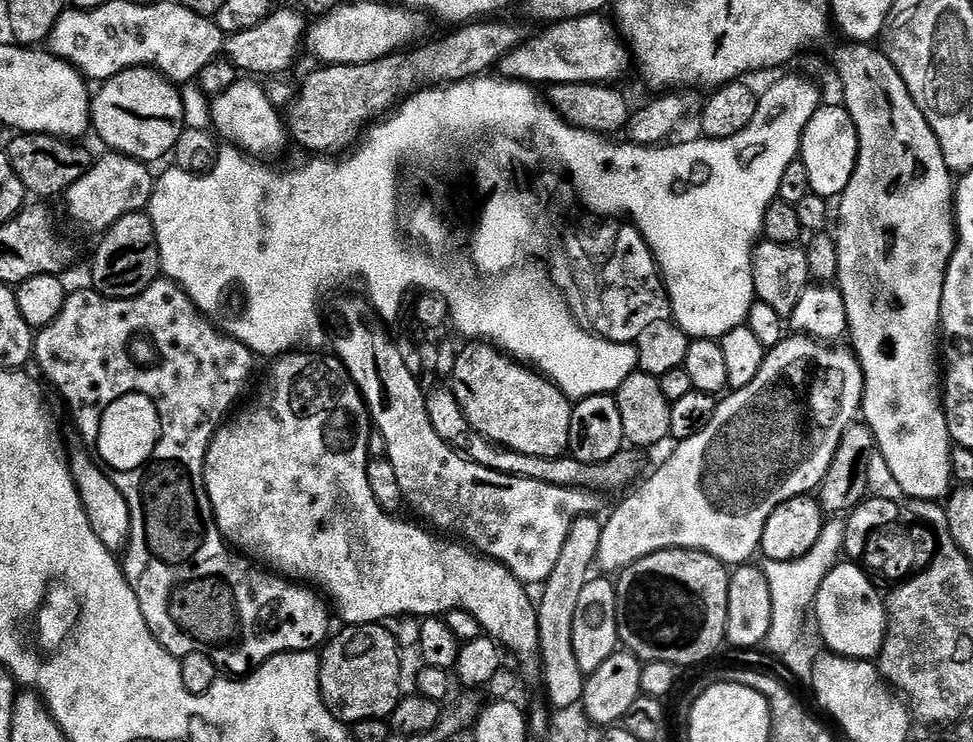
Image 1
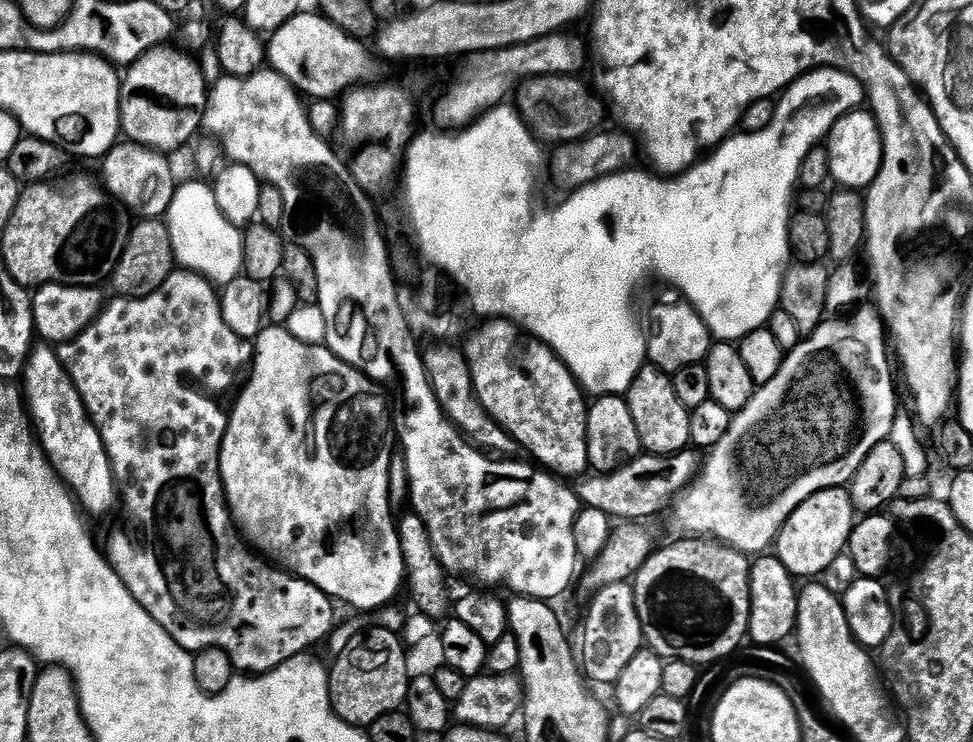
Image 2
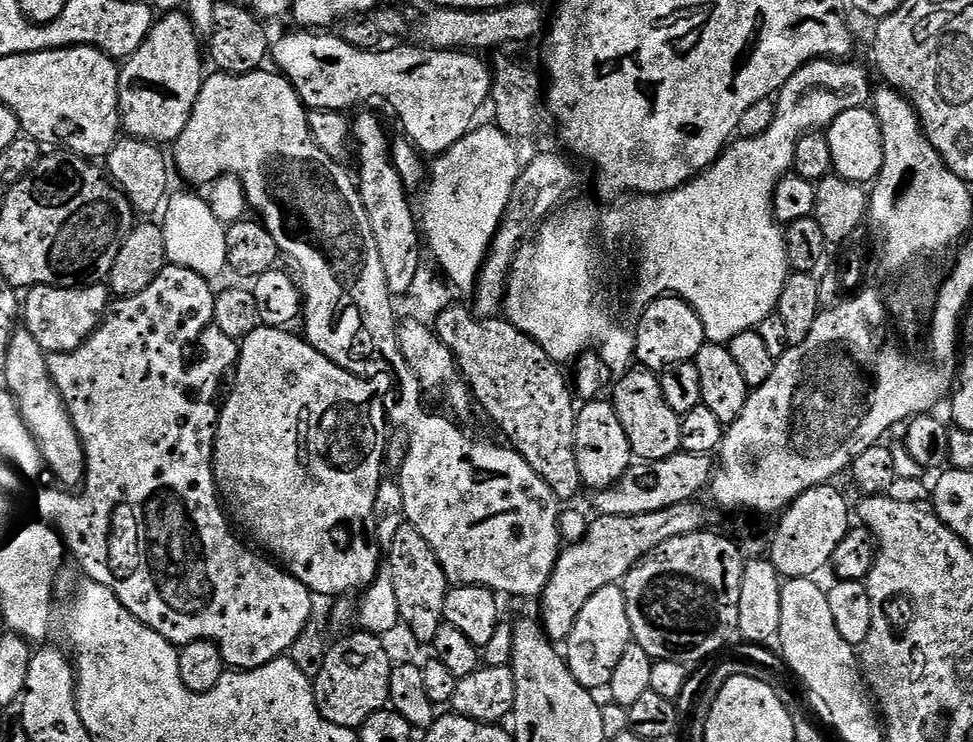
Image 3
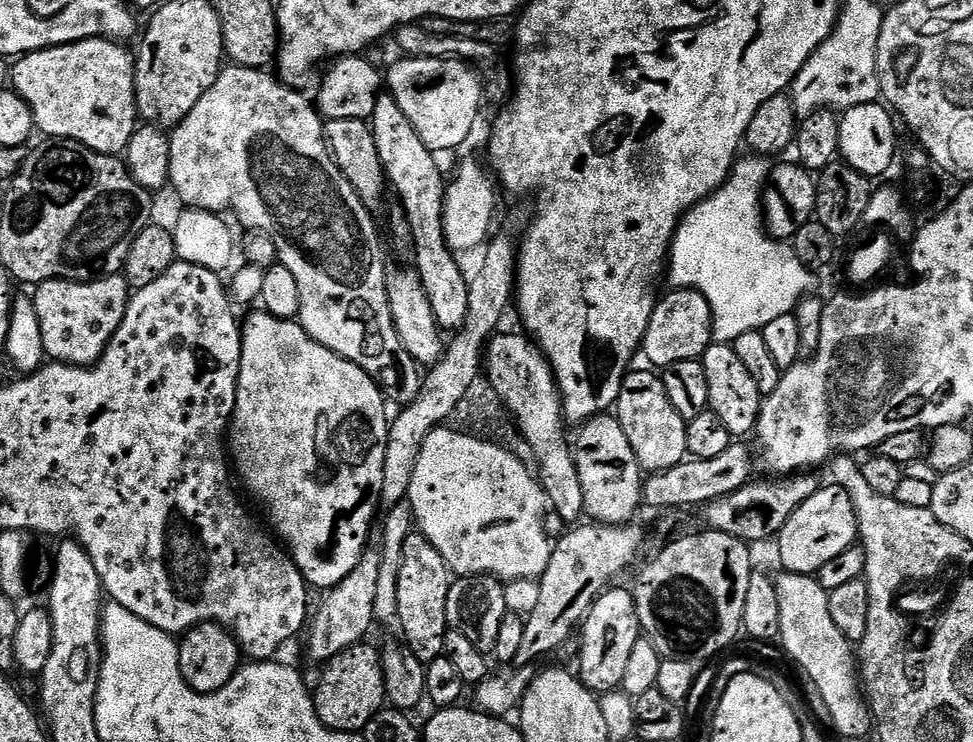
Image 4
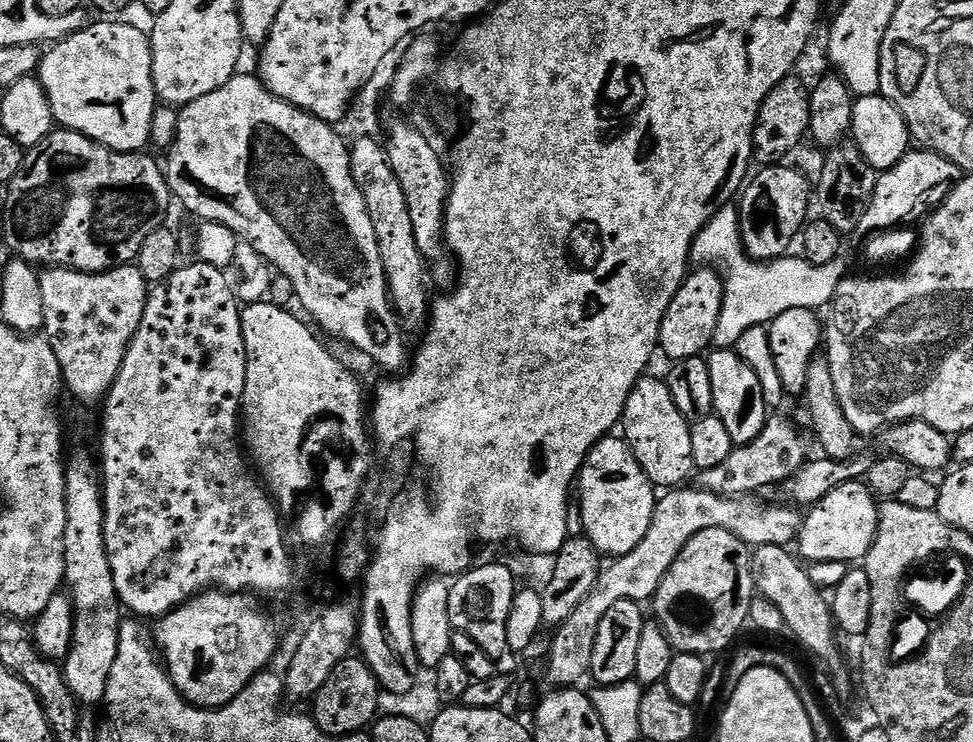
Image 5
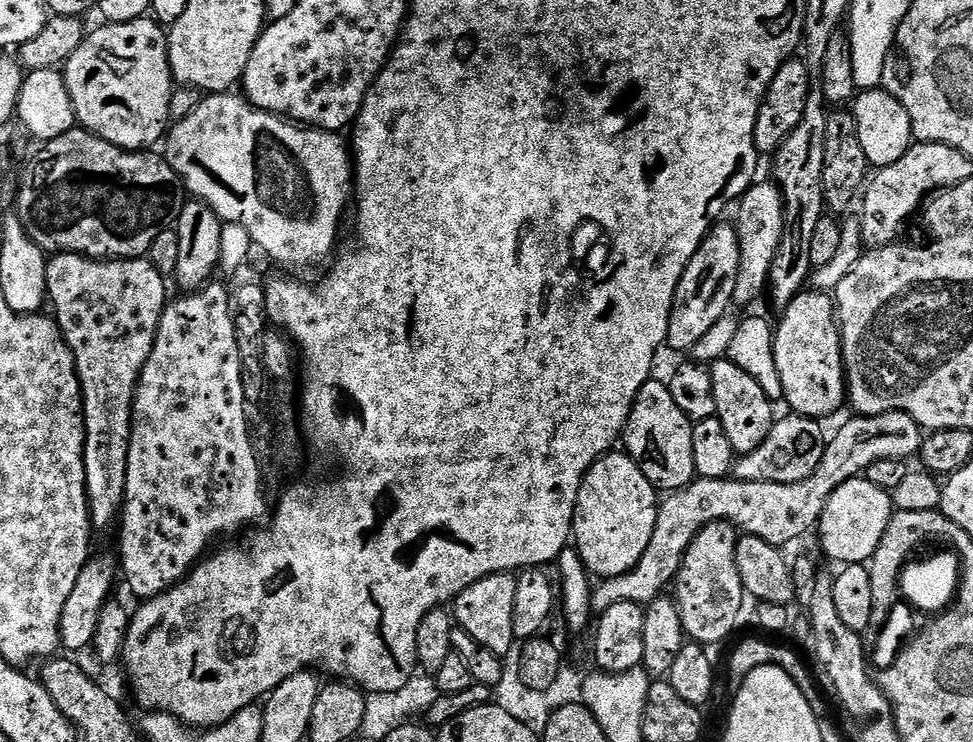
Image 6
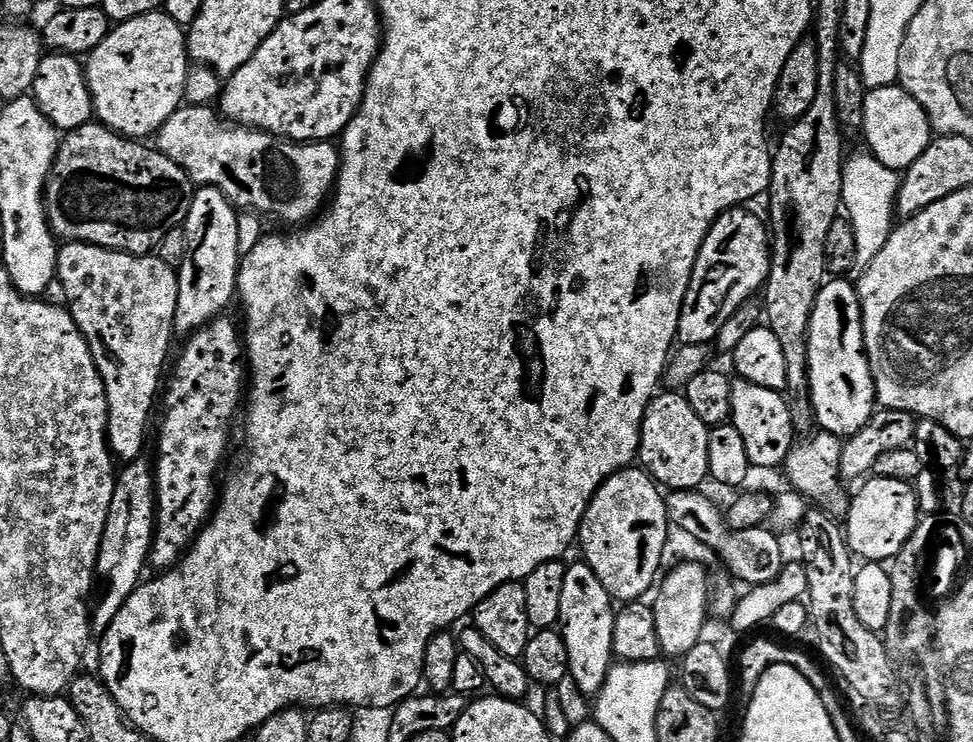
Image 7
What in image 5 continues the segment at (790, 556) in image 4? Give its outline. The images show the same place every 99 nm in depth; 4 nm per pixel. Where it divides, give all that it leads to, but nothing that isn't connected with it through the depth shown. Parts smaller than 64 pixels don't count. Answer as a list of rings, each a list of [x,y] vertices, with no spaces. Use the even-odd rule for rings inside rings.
[[[863,483],[841,485],[803,517],[803,528],[798,533],[799,555],[820,564],[848,566],[851,560],[863,561],[879,530],[880,513],[877,497]]]

